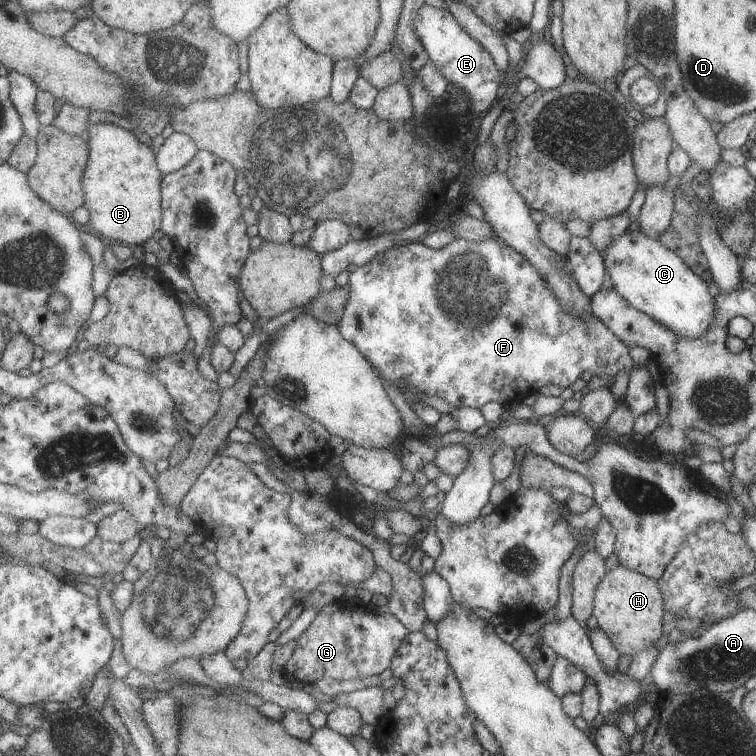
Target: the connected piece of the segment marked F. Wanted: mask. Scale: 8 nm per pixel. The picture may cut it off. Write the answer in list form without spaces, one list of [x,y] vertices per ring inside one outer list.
[[[495,234],[477,242],[455,238],[439,250],[430,249],[425,246],[423,241],[402,243],[400,246],[395,246],[375,255],[366,265],[357,267],[357,270],[349,275],[349,284],[348,303],[338,327],[347,340],[360,348],[360,351],[372,362],[372,365],[377,368],[387,382],[397,386],[396,384],[399,384],[401,378],[407,378],[409,384],[417,388],[418,394],[416,397],[418,399],[413,397],[410,392],[401,390],[406,399],[411,398],[411,406],[414,402],[420,400],[421,394],[442,398],[447,404],[451,404],[455,408],[471,407],[472,409],[479,409],[480,406],[491,401],[507,406],[510,403],[523,402],[526,397],[531,393],[537,393],[539,388],[545,386],[545,384],[557,384],[563,389],[567,388],[579,378],[584,370],[590,372],[592,376],[596,375],[604,378],[615,376],[623,368],[630,371],[634,365],[627,353],[628,347],[625,346],[624,342],[621,342],[598,318],[591,314],[574,317],[562,309],[556,297],[547,290],[546,284],[534,267]]]

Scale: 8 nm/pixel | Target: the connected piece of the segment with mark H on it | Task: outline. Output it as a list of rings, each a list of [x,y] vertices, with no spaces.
[[[621,565],[605,571],[594,593],[592,616],[620,655],[633,656],[654,645],[663,632],[664,611],[657,581]]]

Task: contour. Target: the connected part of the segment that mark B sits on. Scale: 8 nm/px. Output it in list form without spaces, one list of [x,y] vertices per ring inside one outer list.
[[[90,124],[90,159],[84,172],[85,207],[89,210],[88,228],[117,243],[135,247],[147,242],[162,228],[164,210],[162,183],[164,173],[159,168],[155,152],[137,135],[117,124]]]

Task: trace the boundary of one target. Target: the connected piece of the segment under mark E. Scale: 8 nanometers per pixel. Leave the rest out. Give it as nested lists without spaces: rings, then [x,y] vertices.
[[[429,4],[423,5],[415,17],[414,27],[430,54],[430,60],[439,66],[446,81],[468,94],[470,109],[480,117],[491,109],[499,99],[504,78],[491,55],[457,24],[447,10],[442,11]]]

